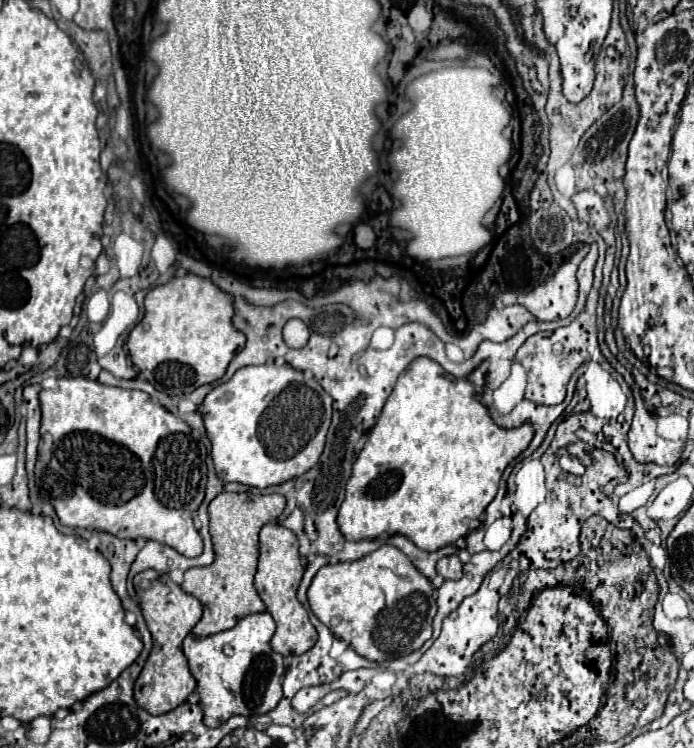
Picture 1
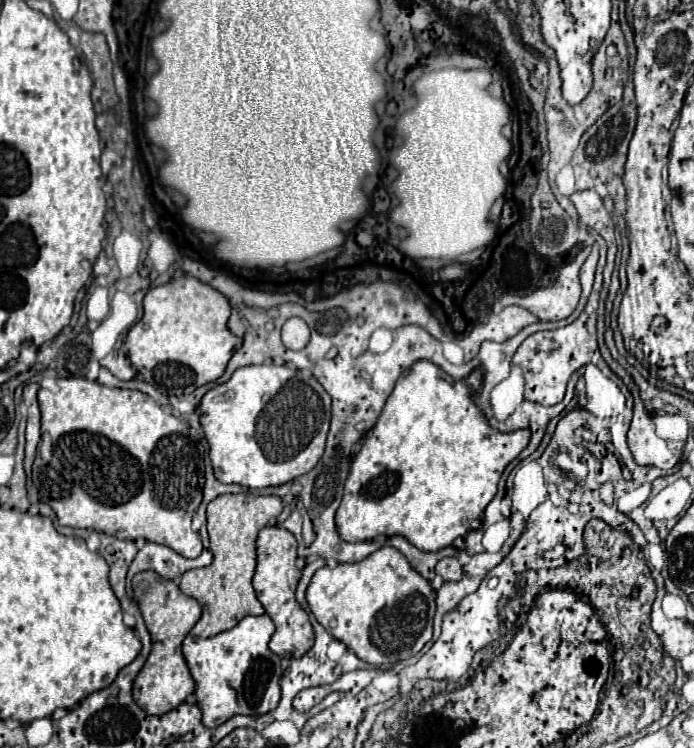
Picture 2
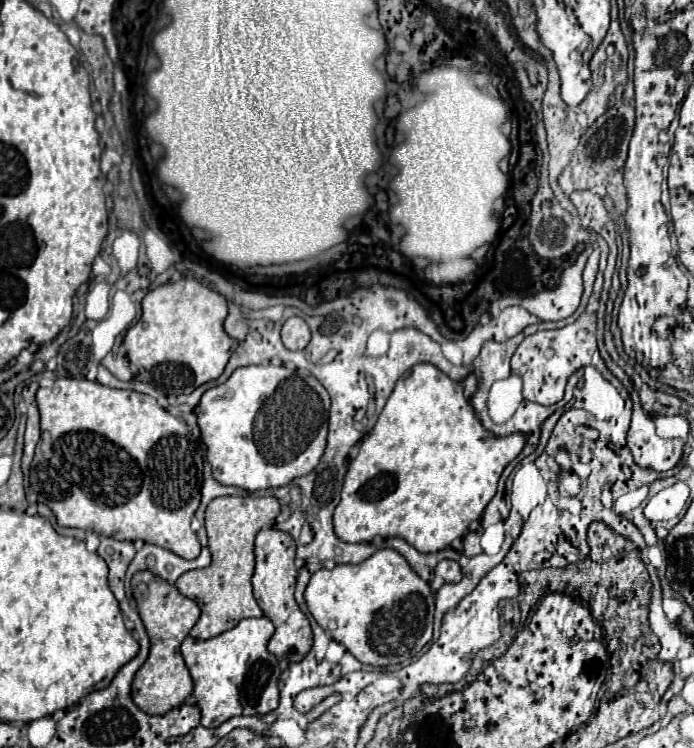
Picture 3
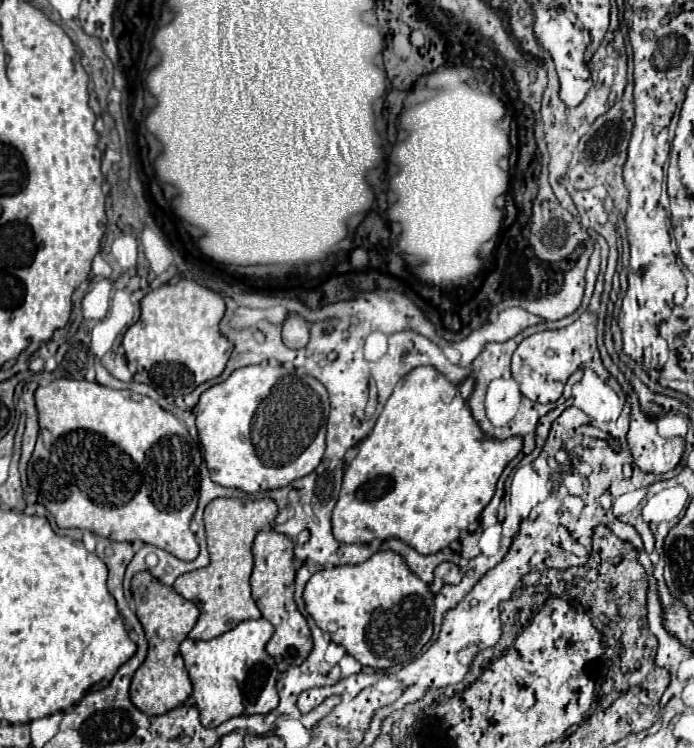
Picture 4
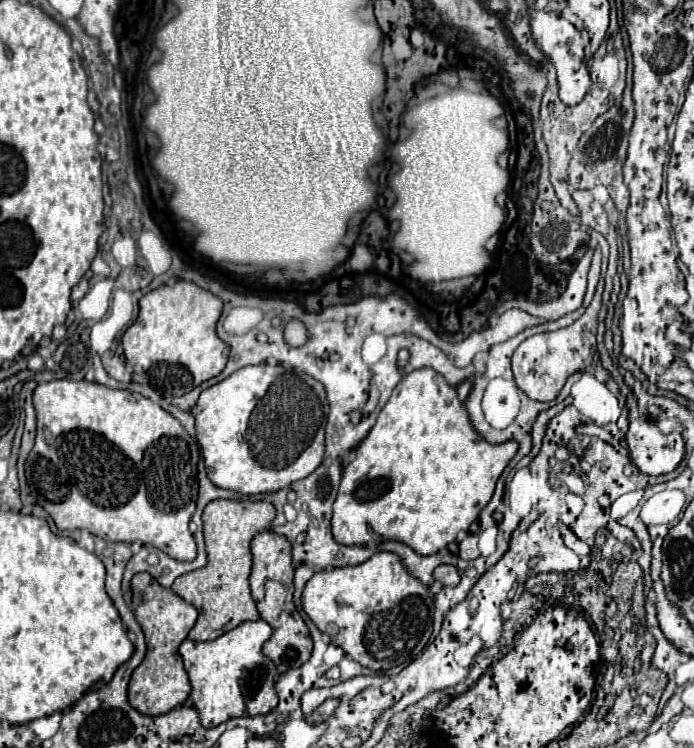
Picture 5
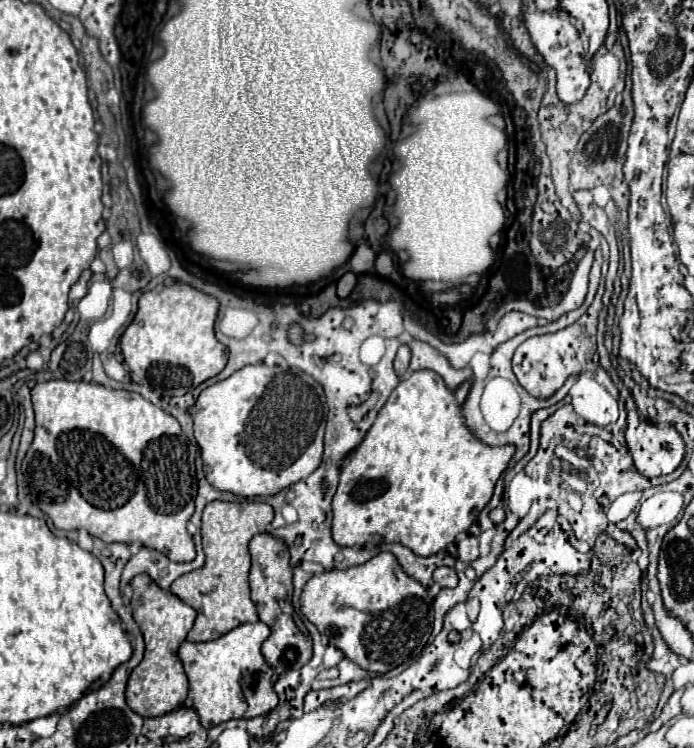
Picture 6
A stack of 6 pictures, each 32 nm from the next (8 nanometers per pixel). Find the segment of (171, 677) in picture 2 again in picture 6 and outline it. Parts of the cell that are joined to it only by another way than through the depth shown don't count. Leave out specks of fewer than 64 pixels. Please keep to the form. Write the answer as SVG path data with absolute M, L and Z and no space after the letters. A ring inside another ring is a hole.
M136 576L132 580L134 596L130 600L132 616L142 630L146 652L142 662L132 670L126 684L126 702L128 706L144 716L164 716L176 710L188 696L188 678L178 658L178 648L186 640L186 634L192 630L196 612L176 598L172 592L164 592L156 584L152 584L150 576Z

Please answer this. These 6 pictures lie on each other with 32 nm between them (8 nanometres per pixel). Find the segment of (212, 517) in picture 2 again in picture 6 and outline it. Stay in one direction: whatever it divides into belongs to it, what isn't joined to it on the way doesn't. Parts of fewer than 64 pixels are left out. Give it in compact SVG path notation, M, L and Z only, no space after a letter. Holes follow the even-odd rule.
M210 502L202 512L202 548L206 554L206 564L194 572L188 572L176 578L170 586L170 592L182 602L196 610L196 622L192 632L188 632L190 642L208 642L216 640L232 628L256 622L256 606L250 600L248 570L250 570L250 552L248 542L252 536L266 530L272 522L274 510L266 502Z

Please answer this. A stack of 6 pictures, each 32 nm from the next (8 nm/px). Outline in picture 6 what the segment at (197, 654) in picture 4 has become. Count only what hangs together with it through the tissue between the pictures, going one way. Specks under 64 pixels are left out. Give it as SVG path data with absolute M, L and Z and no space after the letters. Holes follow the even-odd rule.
M254 622L240 624L238 628L210 642L184 642L180 646L178 656L190 682L188 698L192 700L204 728L212 728L232 718L266 716L278 706L278 696L270 682L274 670L260 654L260 646L268 636L270 628L264 622Z

